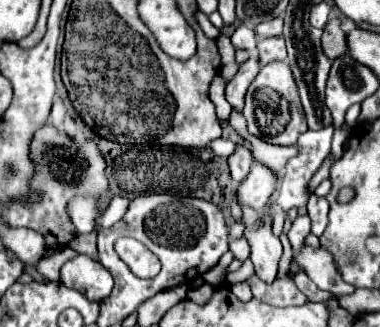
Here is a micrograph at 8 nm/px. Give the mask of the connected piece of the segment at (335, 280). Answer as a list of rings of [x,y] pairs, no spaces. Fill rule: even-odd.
[[[303,244],[295,254],[293,254],[293,262],[305,270],[305,274],[321,288],[321,290],[327,290],[331,292],[333,296],[345,296],[345,294],[353,294],[353,286],[347,284],[335,262],[333,262],[333,254],[329,250],[325,250],[323,246],[309,246],[309,244]]]

